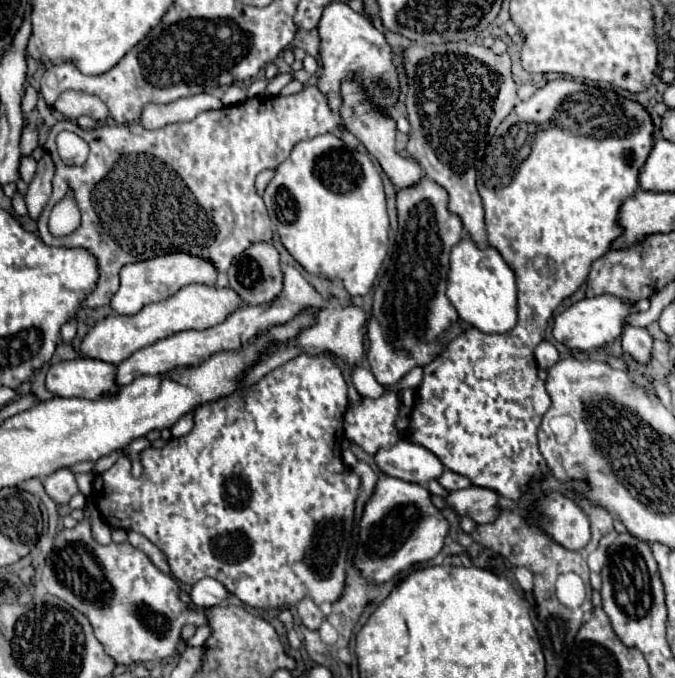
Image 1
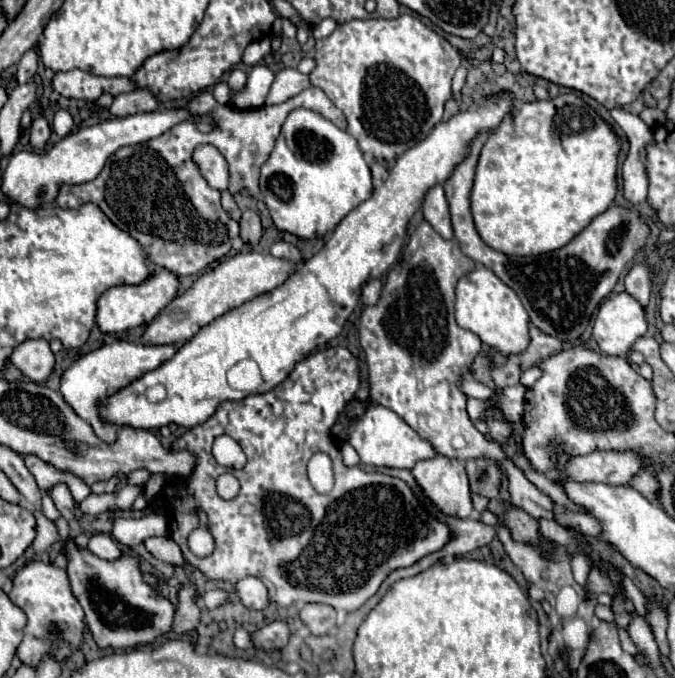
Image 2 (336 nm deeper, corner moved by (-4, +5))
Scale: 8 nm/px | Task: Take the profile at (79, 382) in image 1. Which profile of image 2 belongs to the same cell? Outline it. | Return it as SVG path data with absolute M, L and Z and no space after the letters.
M28 339L14 349L10 363L16 365L32 381L42 383L54 371L56 357L44 339Z

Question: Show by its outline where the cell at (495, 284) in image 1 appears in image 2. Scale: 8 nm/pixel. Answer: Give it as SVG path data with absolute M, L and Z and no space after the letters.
M476 267L456 285L456 321L460 327L476 333L482 343L498 349L504 355L522 353L528 343L528 313L514 289L502 283L490 269Z

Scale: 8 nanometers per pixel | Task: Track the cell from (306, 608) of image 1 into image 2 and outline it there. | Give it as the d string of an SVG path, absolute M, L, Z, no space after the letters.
M306 603L300 609L300 619L312 635L326 635L336 623L336 611L324 603Z

